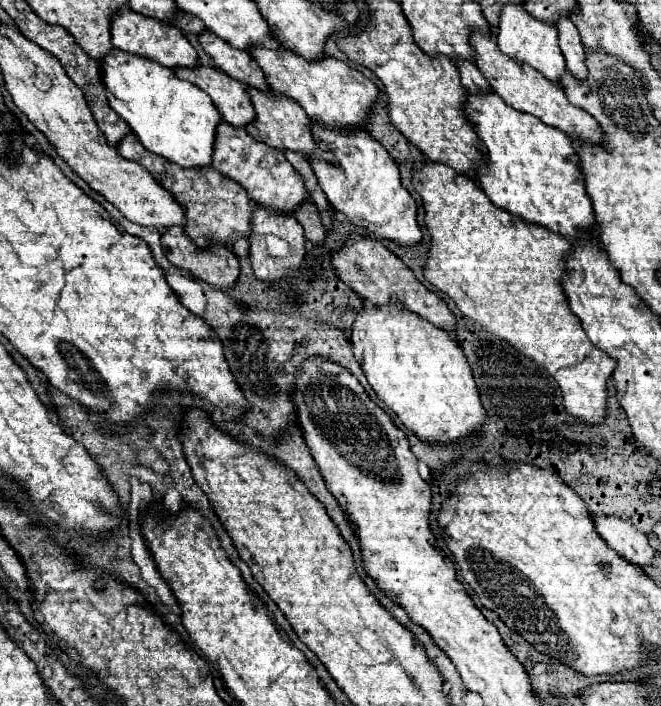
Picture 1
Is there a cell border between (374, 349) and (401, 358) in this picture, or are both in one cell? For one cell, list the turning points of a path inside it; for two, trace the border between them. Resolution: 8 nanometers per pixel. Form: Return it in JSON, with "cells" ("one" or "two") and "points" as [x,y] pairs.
{"cells":"one","points":[[385,355],[403,368]]}

